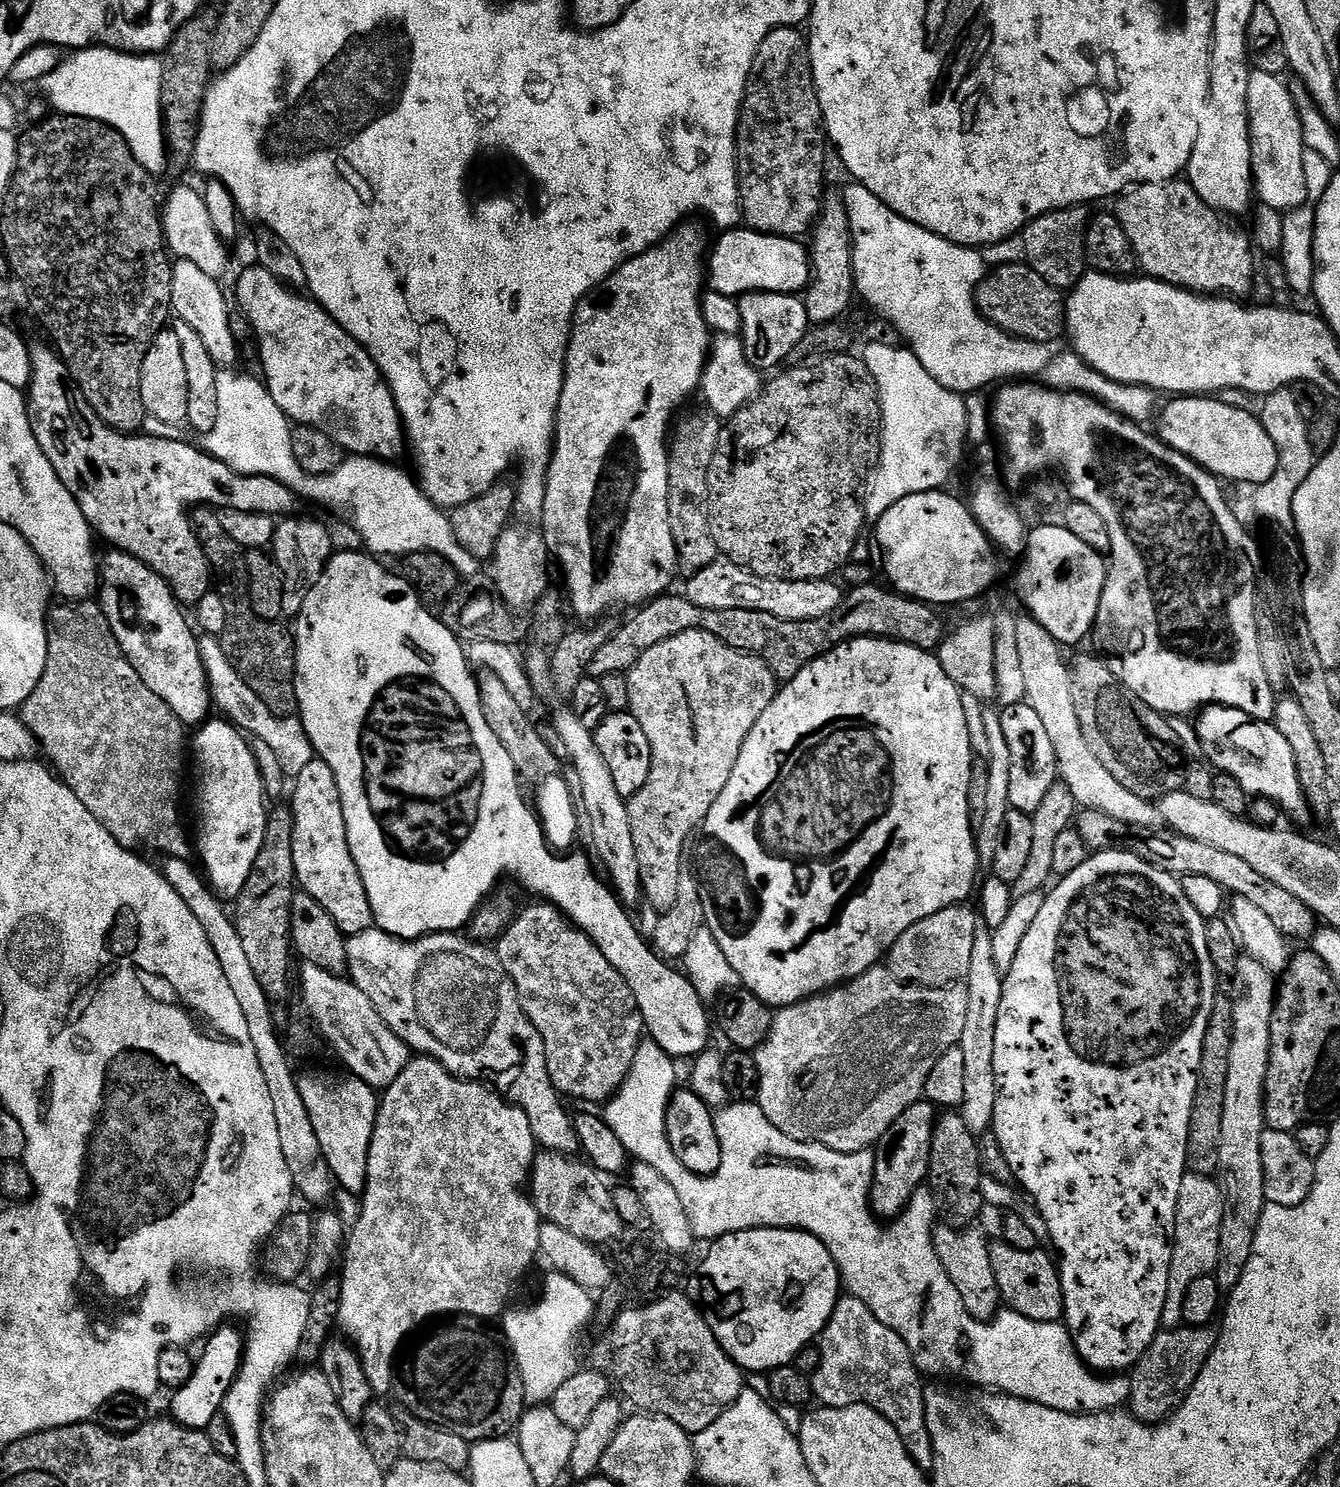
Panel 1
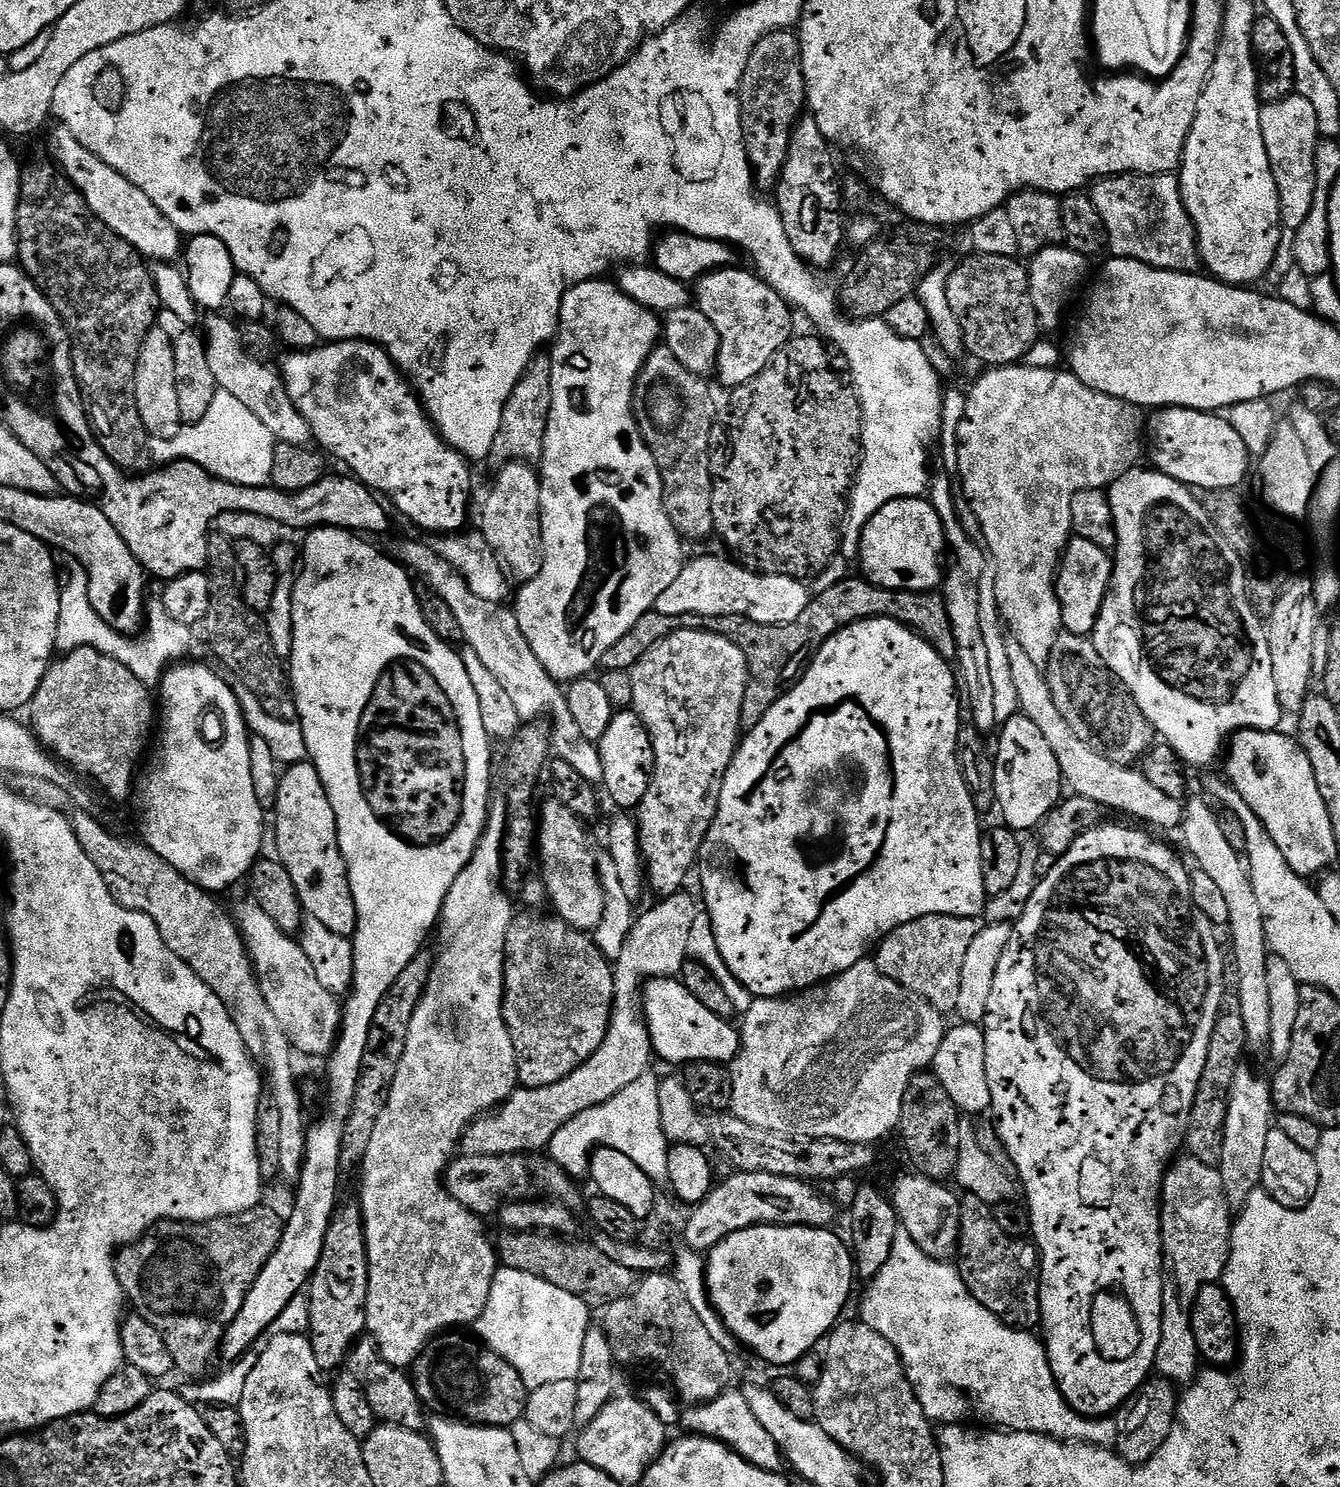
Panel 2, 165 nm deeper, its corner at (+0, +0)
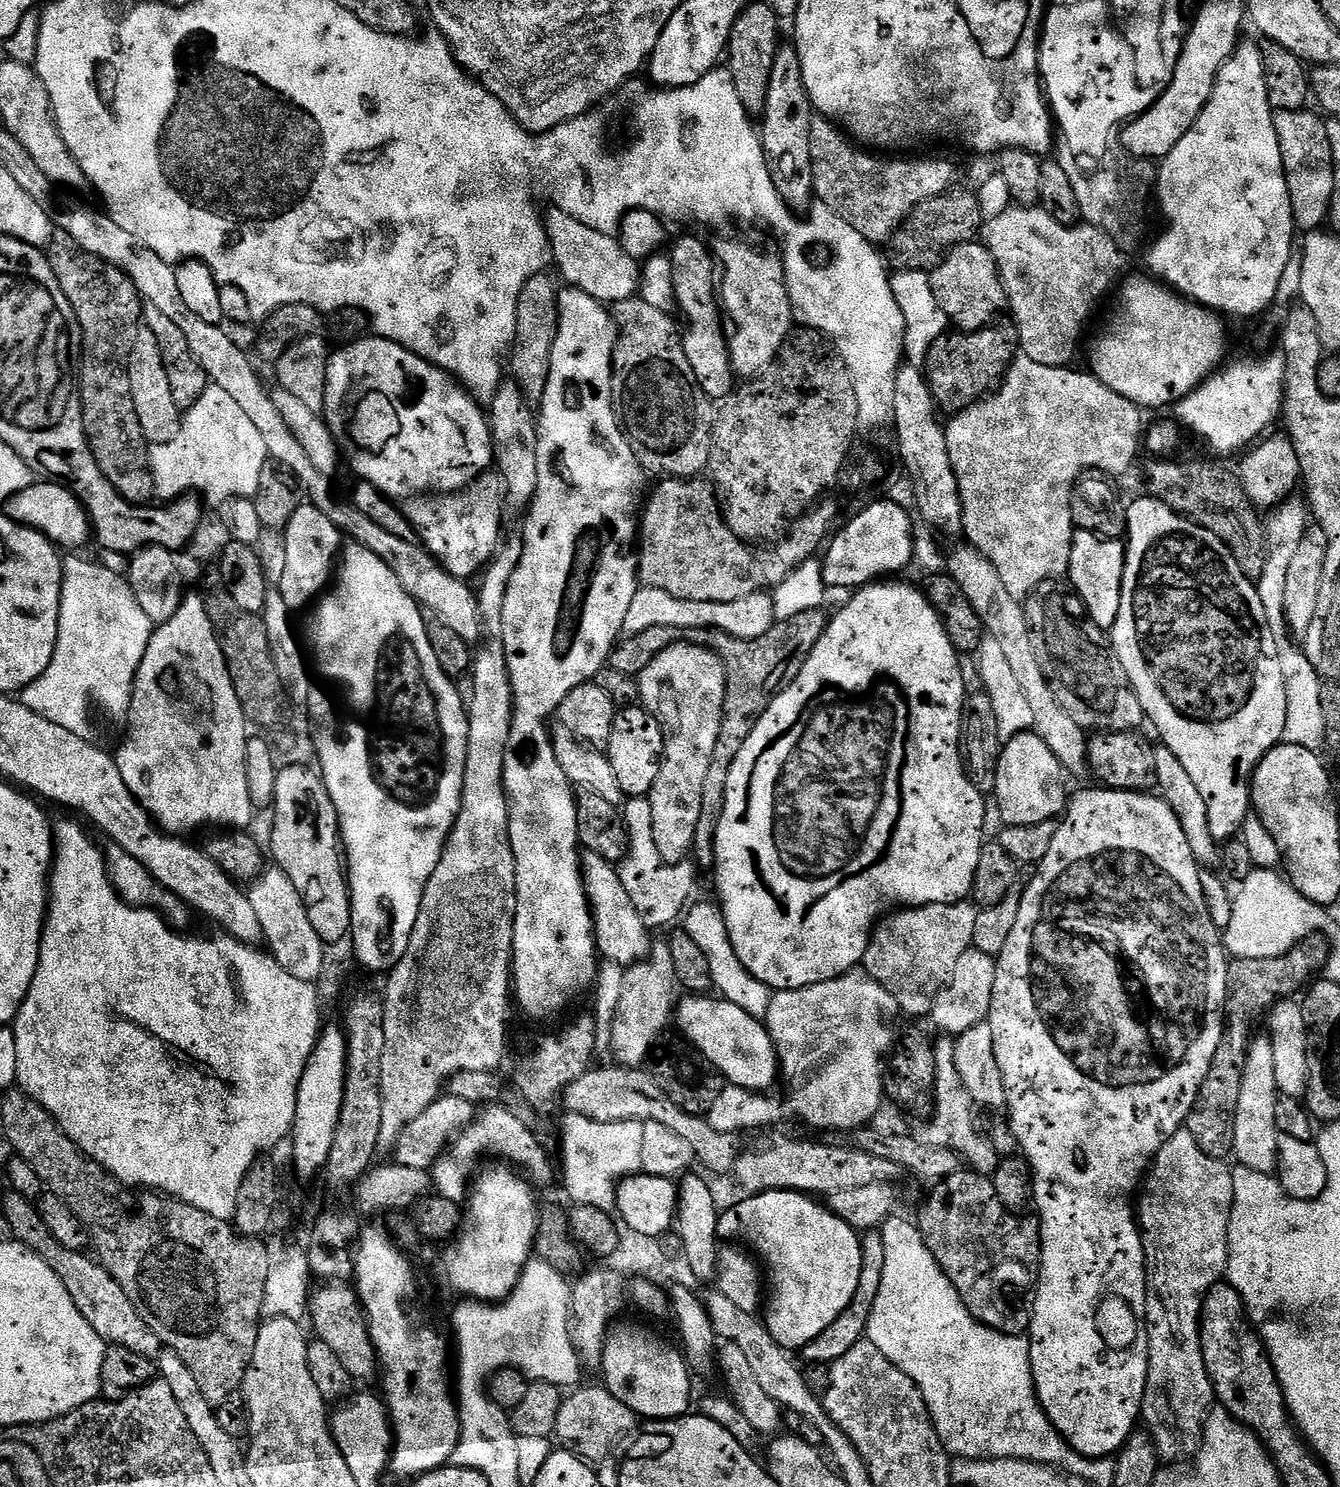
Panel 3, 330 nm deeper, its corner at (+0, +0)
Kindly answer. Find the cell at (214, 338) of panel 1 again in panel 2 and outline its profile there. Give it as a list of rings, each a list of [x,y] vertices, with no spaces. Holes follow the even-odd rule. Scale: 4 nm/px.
[[[212,314],[208,318],[206,347],[217,389],[238,398],[238,402],[242,402],[242,406],[246,406],[246,410],[250,410],[250,414],[254,414],[254,418],[258,418],[258,422],[266,426],[266,430],[270,430],[277,442],[311,445],[312,431],[306,418],[302,418],[298,406],[290,402],[283,375],[277,369],[275,372],[272,366],[259,364],[254,358],[250,358],[250,354],[246,354],[239,327],[235,323],[232,325],[224,314]]]

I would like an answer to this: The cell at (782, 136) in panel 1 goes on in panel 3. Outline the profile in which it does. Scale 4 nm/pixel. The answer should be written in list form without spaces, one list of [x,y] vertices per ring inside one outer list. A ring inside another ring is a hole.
[[[752,2],[737,18],[732,36],[728,40],[726,60],[727,63],[732,63],[732,81],[738,90],[738,98],[742,98],[742,106],[749,114],[763,113],[768,106],[768,87],[772,84],[772,69],[776,66],[776,58],[782,47],[780,24],[781,17],[772,9],[771,3]]]

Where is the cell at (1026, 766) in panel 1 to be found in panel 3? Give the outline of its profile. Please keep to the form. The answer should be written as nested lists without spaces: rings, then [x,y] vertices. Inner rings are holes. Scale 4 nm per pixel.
[[[1029,730],[1007,741],[1000,749],[1000,761],[996,771],[994,797],[1000,807],[1000,816],[1005,825],[1037,824],[1056,820],[1067,809],[1070,799],[1066,773],[1060,760],[1046,746],[1046,742]]]

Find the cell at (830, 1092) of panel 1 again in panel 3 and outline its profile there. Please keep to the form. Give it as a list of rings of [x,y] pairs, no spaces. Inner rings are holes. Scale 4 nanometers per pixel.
[[[863,970],[814,986],[776,992],[766,1027],[776,1048],[782,1084],[784,1080],[784,1100],[773,1094],[728,1086],[708,1109],[708,1123],[729,1134],[776,1124],[787,1116],[816,1128],[865,1127],[883,1106],[884,1096],[886,1100],[886,1061],[888,1051],[898,1044],[896,1015],[901,1012],[899,1001]]]

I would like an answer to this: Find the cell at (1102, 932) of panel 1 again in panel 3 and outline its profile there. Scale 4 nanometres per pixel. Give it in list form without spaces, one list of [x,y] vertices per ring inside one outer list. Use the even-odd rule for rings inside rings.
[[[1095,786],[1088,788],[1071,797],[1068,807],[1063,813],[1059,823],[1055,840],[1050,846],[1050,854],[1035,869],[1036,877],[1028,884],[1028,889],[1020,896],[1020,909],[1018,910],[1018,922],[1014,922],[1014,930],[1010,938],[1006,938],[1006,946],[996,960],[996,977],[994,978],[994,998],[988,1011],[987,1024],[990,1030],[994,1030],[994,1054],[998,1058],[998,1070],[1002,1070],[1002,1078],[1006,1082],[1008,1091],[1008,1103],[1006,1115],[1011,1124],[1014,1134],[1020,1143],[1020,1152],[1032,1167],[1032,1195],[1034,1208],[1040,1221],[1040,1278],[1034,1293],[1034,1299],[1030,1304],[1032,1323],[1030,1325],[1030,1343],[1032,1346],[1032,1373],[1036,1383],[1036,1397],[1040,1400],[1052,1425],[1060,1435],[1072,1445],[1074,1451],[1081,1456],[1089,1458],[1112,1458],[1119,1453],[1120,1449],[1128,1443],[1129,1436],[1133,1435],[1134,1427],[1141,1419],[1140,1407],[1148,1381],[1148,1302],[1150,1299],[1150,1285],[1148,1282],[1148,1260],[1144,1257],[1144,1238],[1140,1234],[1137,1213],[1134,1211],[1134,1197],[1141,1187],[1142,1181],[1152,1166],[1152,1161],[1162,1150],[1162,1146],[1175,1132],[1185,1127],[1188,1115],[1192,1113],[1194,1102],[1200,1093],[1202,1082],[1214,1062],[1214,1054],[1218,1054],[1218,1046],[1222,1042],[1226,1031],[1226,1005],[1228,1003],[1228,966],[1230,963],[1229,953],[1224,946],[1224,938],[1221,929],[1210,918],[1210,910],[1206,906],[1206,898],[1200,881],[1201,865],[1194,858],[1194,850],[1190,850],[1190,842],[1186,842],[1186,830],[1182,830],[1182,822],[1178,822],[1178,814],[1174,814],[1168,801],[1156,794],[1146,792],[1126,792],[1119,788],[1106,788]]]

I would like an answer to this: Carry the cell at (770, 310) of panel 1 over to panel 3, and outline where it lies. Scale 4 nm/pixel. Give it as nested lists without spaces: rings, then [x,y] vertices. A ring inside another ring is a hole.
[[[680,236],[670,251],[673,266],[673,286],[676,291],[676,303],[688,315],[692,325],[683,333],[686,358],[690,358],[690,366],[694,370],[696,380],[702,390],[713,402],[723,402],[734,391],[734,369],[732,355],[728,352],[726,332],[720,329],[722,309],[714,295],[714,285],[718,280],[718,268],[714,263],[713,253],[700,240],[692,236]]]

